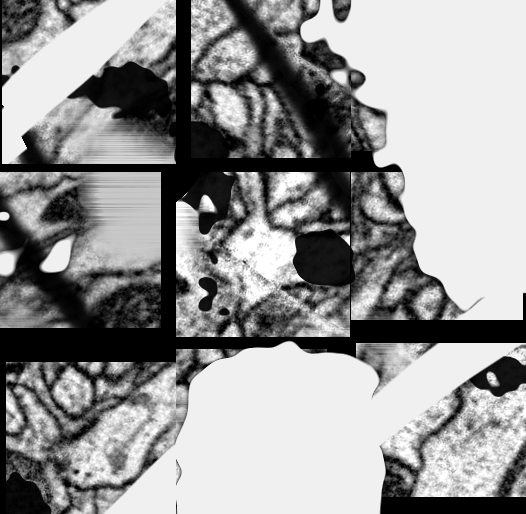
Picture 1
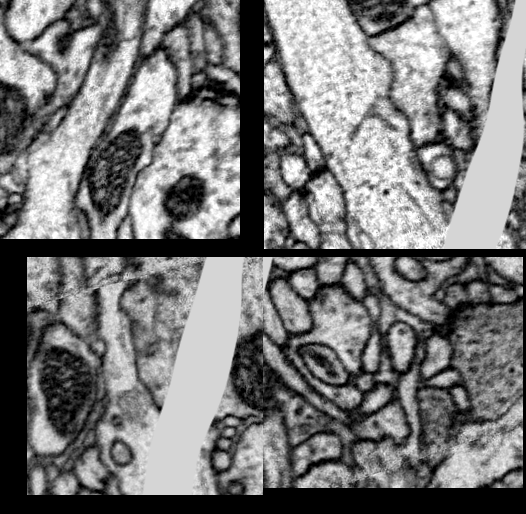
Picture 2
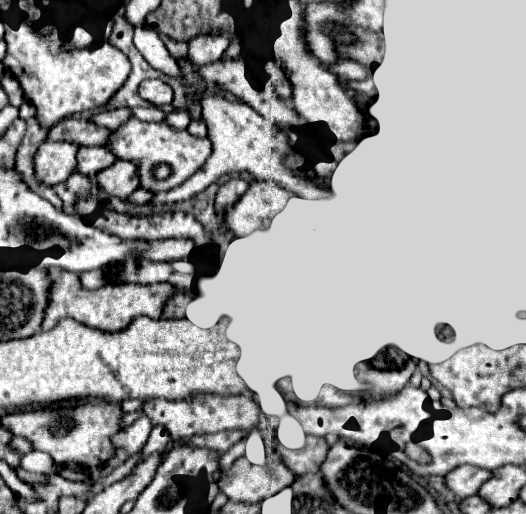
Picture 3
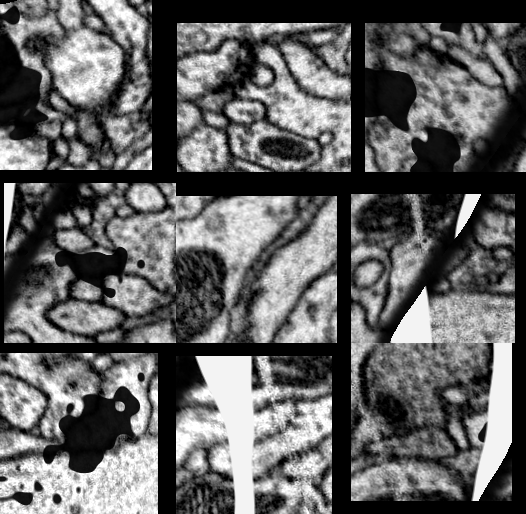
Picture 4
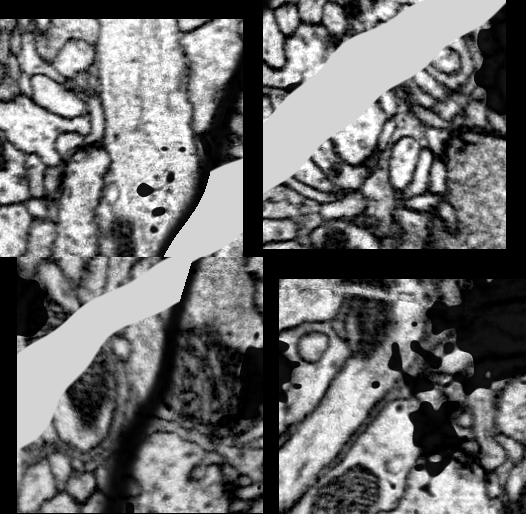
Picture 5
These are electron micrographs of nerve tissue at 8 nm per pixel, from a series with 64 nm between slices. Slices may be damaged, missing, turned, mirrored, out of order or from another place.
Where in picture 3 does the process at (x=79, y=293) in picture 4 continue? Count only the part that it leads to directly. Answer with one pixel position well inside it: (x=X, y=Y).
(x=90, y=161)

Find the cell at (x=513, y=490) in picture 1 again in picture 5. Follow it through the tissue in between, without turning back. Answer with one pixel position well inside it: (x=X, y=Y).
(x=74, y=57)

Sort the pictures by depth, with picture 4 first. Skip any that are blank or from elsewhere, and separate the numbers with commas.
4, 5, 2, 1, 3

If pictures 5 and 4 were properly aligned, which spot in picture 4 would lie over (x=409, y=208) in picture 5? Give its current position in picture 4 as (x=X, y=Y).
(x=448, y=430)

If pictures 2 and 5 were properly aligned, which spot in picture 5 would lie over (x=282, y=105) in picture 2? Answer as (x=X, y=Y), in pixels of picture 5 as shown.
(x=83, y=79)

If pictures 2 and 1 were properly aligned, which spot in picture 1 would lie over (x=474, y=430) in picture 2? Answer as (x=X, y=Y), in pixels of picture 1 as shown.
(x=258, y=285)

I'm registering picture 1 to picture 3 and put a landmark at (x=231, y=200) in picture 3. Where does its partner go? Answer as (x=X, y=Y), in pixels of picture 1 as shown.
(x=378, y=199)

